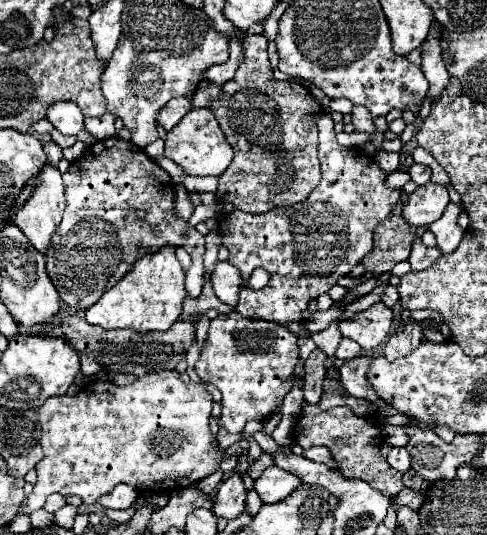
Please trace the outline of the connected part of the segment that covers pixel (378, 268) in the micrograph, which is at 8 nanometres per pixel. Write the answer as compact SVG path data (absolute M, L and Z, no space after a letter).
M399 214L377 226L373 250L361 260L361 264L373 274L373 278L379 278L381 274L391 272L397 262L409 258L413 242L415 228L411 228L411 224L407 224Z

